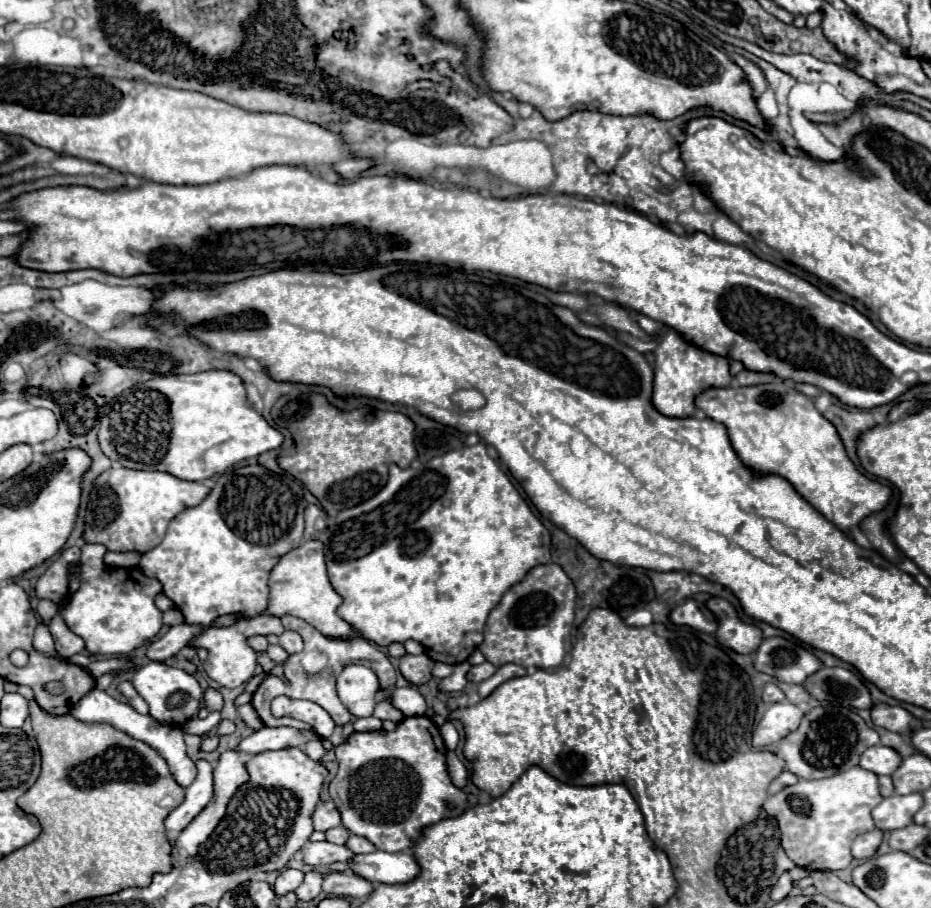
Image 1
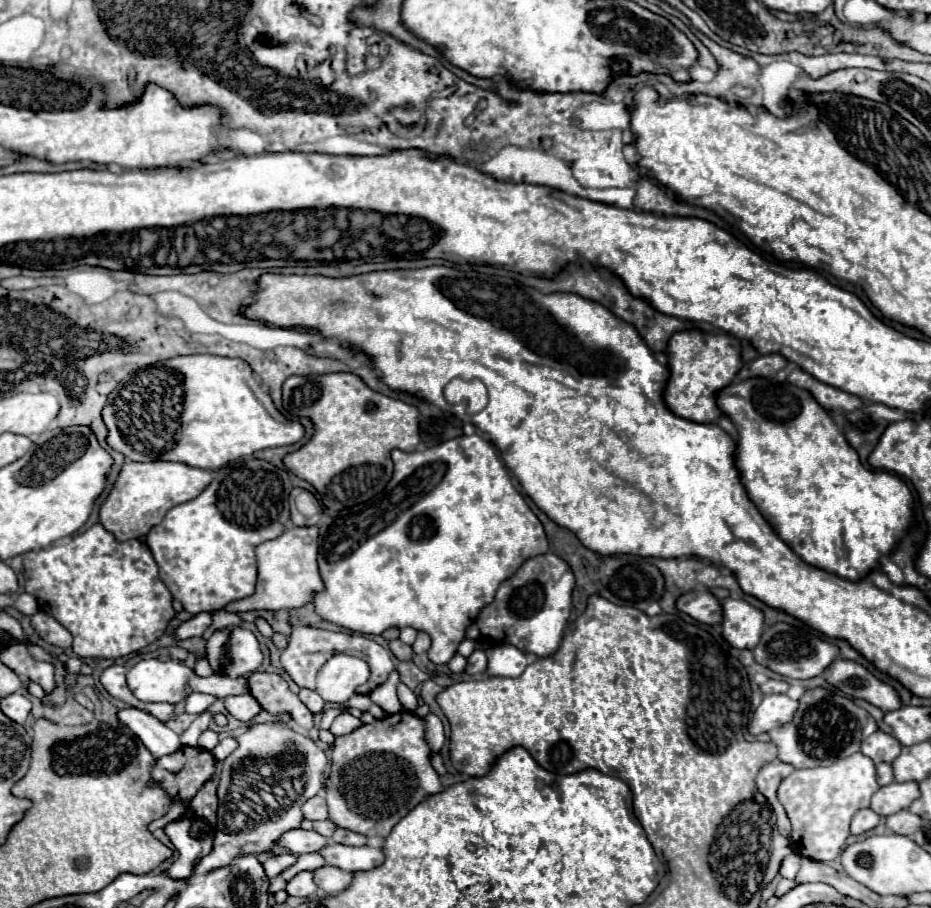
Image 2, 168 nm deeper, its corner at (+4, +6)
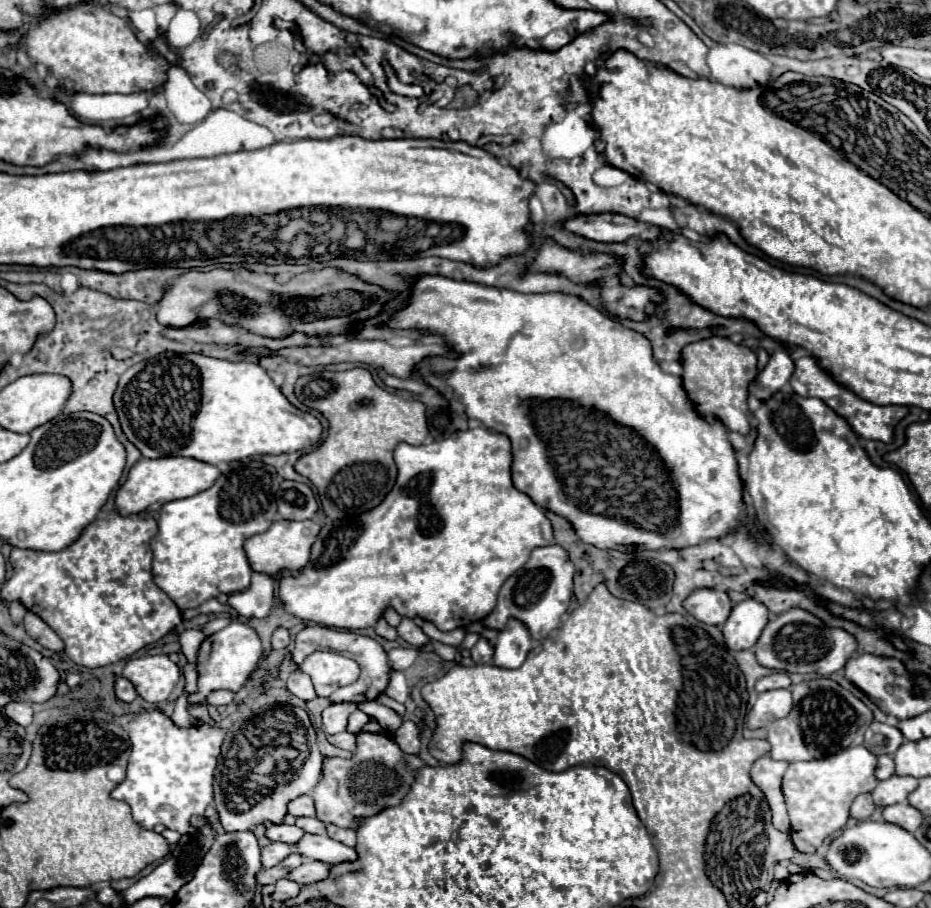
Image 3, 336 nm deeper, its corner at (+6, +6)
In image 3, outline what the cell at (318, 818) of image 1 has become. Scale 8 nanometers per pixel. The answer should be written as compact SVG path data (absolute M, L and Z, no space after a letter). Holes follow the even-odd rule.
M302 795L288 803L288 813L294 817L314 817L314 799L310 795Z

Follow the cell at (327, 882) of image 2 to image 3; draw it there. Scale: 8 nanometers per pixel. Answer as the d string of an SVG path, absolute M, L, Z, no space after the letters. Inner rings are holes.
M306 861L298 869L294 869L294 873L290 873L290 879L300 883L300 885L310 885L310 883L318 883L318 881L328 879L328 875L330 875L330 865L328 863Z

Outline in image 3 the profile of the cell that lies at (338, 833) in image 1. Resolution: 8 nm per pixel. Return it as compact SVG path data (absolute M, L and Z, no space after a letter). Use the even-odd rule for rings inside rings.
M298 817L296 819L296 825L300 829L304 829L306 833L316 833L316 835L326 835L326 825L316 819L316 817Z

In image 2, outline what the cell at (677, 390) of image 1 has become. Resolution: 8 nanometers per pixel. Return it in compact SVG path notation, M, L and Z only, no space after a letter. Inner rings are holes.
M684 329L668 341L670 381L664 391L664 401L678 417L696 423L714 423L722 411L716 405L718 391L728 387L742 367L740 339L728 333L708 333L702 329Z

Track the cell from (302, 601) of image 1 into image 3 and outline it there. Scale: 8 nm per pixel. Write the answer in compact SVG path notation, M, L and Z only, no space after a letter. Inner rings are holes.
M274 521L266 533L254 535L244 543L244 551L248 555L250 567L256 573L264 573L270 577L282 577L286 571L300 573L310 561L310 547L316 541L320 525L314 521Z

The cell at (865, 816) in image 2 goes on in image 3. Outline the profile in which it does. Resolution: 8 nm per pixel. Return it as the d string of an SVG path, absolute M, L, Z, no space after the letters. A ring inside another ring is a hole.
M862 795L862 797L856 797L854 803L852 803L852 809L850 809L850 817L862 821L862 819L868 819L872 813L874 813L874 803L872 803L872 797L870 795Z

